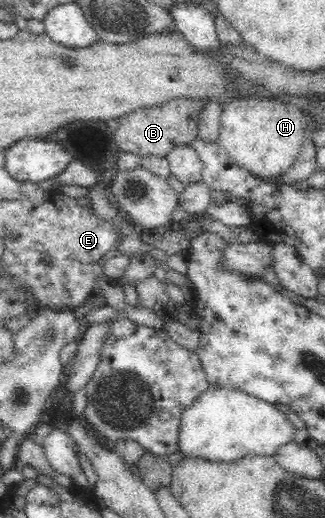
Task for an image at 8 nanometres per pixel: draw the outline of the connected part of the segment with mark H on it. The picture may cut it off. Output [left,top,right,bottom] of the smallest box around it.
[218,97,308,180]

